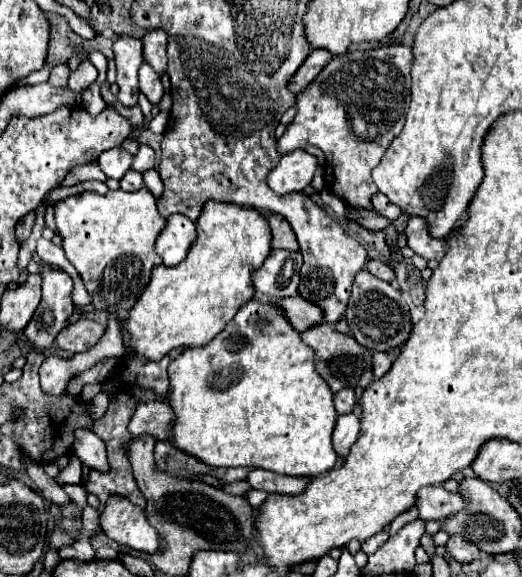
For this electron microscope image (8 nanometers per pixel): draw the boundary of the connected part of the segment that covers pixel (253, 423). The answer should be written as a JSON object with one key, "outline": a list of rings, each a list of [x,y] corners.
{"outline":[[[250,300],[248,304],[244,304],[244,308],[238,310],[238,314],[226,324],[226,328],[214,338],[210,340],[204,348],[186,348],[170,366],[168,366],[168,378],[170,378],[170,388],[168,388],[168,396],[166,402],[174,408],[176,412],[176,422],[174,422],[174,432],[172,432],[172,442],[200,458],[202,462],[210,464],[210,466],[248,466],[248,468],[266,468],[278,474],[286,474],[286,476],[320,476],[328,470],[334,468],[336,458],[334,456],[334,448],[332,448],[332,430],[338,418],[338,412],[334,408],[334,392],[328,388],[328,382],[316,372],[314,368],[314,358],[316,354],[312,352],[312,348],[308,348],[302,340],[300,340],[300,332],[296,332],[292,328],[292,324],[288,324],[284,312],[280,312],[280,308],[276,308],[274,302],[256,302]]]}

